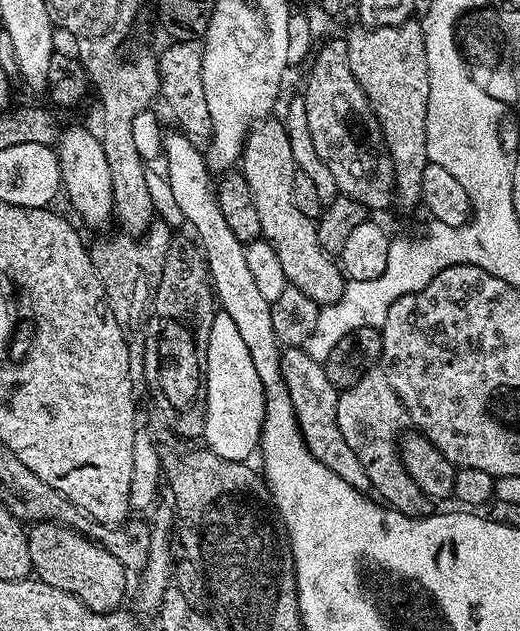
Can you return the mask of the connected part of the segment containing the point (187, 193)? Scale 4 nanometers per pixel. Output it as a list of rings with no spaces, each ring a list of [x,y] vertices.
[[[178,129],[172,131],[172,135],[171,132],[164,134],[162,154],[162,158],[167,159],[167,187],[171,190],[171,199],[175,202],[176,209],[195,226],[195,231],[199,234],[197,243],[207,264],[207,274],[214,294],[217,296],[218,306],[236,322],[242,340],[246,341],[249,335],[255,335],[255,325],[257,323],[261,327],[261,321],[273,321],[271,305],[265,301],[265,297],[261,297],[261,293],[257,290],[257,285],[253,281],[245,244],[237,237],[233,237],[233,229],[229,229],[229,225],[225,221],[225,213],[221,213],[217,191],[213,186],[213,175],[207,166],[204,152],[196,146],[191,136],[183,134]]]

